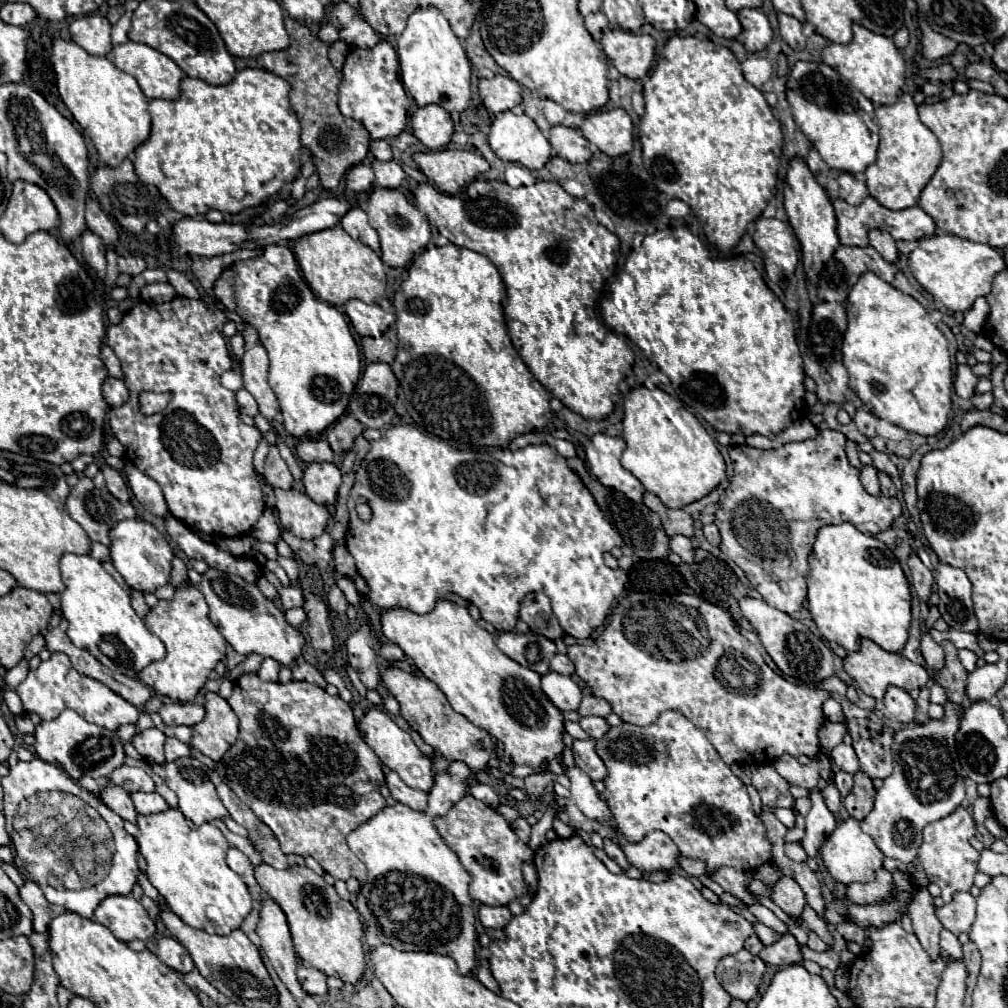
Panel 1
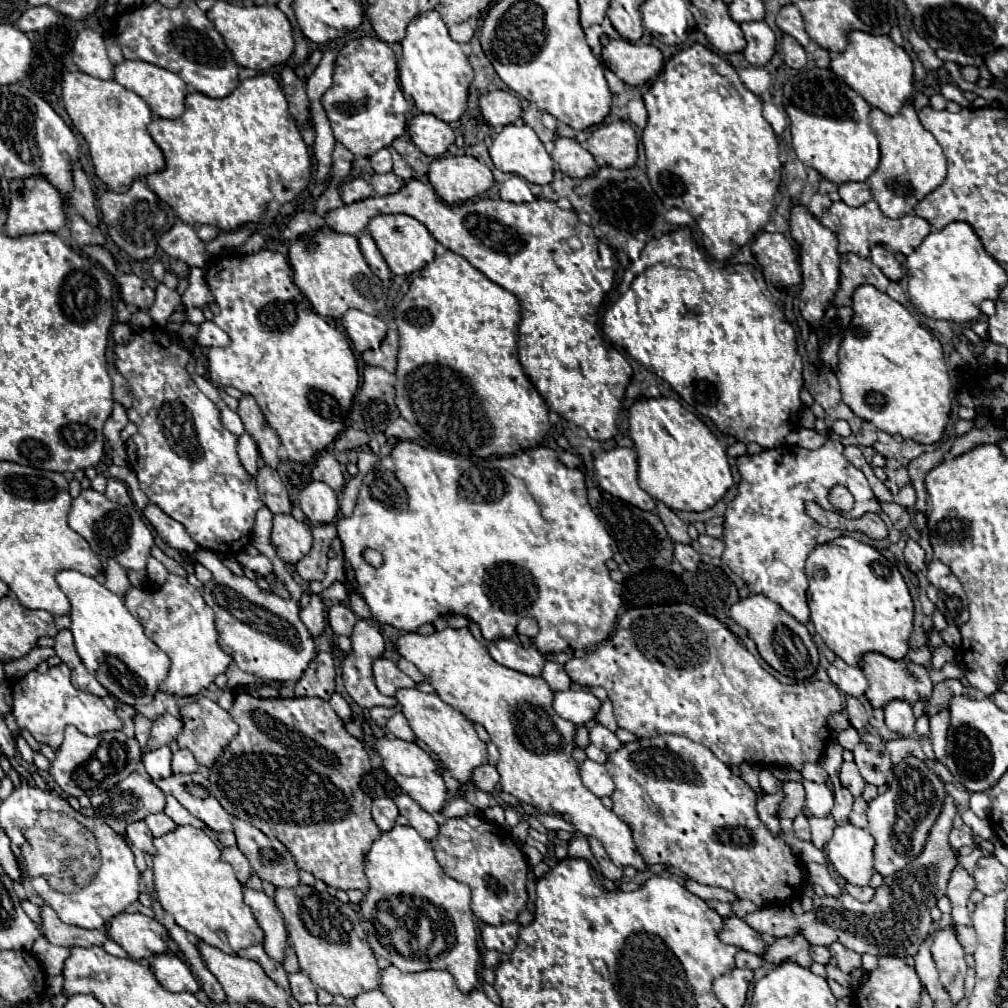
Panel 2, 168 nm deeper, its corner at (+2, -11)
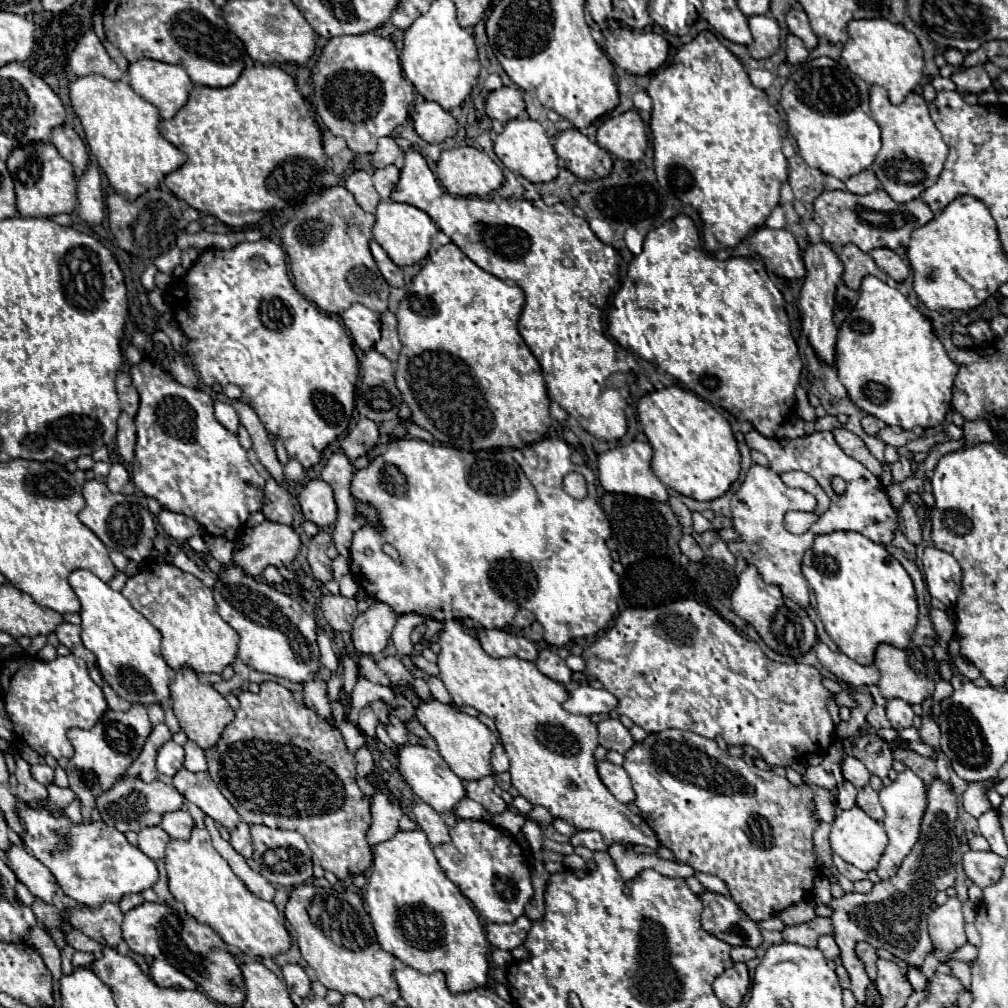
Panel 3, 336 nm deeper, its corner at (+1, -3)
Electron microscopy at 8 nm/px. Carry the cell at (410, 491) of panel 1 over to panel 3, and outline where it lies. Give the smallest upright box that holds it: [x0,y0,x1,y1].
[350,436,621,646]

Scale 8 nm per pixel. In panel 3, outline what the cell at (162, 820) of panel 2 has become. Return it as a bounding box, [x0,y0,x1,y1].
[160,810,194,840]

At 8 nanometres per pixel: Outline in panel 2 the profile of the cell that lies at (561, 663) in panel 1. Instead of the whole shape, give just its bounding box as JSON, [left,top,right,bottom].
[541,660,571,692]

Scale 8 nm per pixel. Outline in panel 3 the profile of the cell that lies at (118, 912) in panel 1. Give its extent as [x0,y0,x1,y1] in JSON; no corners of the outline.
[122,902,244,1006]

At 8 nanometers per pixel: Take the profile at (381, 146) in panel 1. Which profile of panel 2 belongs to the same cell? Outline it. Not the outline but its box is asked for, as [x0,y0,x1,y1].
[371,148,393,174]

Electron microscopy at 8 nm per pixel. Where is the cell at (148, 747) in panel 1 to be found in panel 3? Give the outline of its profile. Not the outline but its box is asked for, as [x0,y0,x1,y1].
[156,740,184,776]

